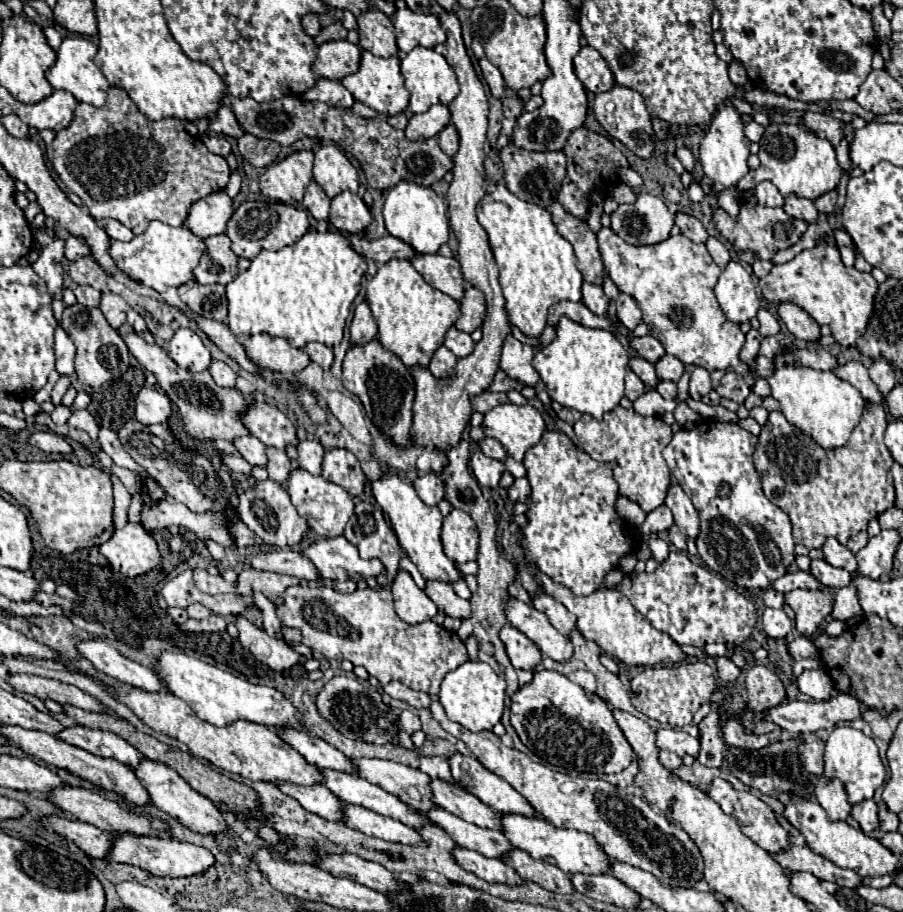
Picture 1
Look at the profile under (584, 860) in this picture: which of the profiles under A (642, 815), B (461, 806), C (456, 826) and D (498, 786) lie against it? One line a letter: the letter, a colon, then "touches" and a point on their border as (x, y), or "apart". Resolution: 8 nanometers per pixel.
A: touches (577, 831)
B: touches (499, 821)
C: touches (506, 839)
D: touches (518, 813)

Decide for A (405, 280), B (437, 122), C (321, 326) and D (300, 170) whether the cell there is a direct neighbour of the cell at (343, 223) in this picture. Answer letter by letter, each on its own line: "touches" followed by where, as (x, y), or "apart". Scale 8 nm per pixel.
A: apart
B: apart
C: touches (340, 231)
D: apart

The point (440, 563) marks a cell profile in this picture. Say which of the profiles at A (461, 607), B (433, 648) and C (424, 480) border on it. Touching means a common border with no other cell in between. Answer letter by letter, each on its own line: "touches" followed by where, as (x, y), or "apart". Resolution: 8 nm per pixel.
A: touches (439, 579)
B: apart
C: touches (420, 497)

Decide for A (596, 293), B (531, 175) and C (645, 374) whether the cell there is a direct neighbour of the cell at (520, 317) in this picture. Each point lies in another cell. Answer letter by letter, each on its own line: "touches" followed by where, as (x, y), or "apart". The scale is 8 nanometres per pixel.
A: touches (581, 290)
B: touches (521, 198)
C: apart

